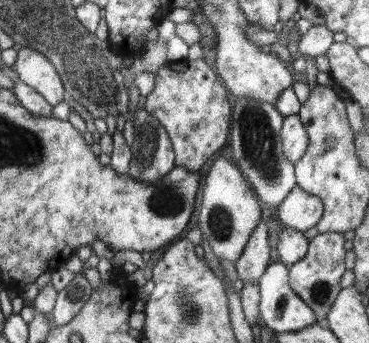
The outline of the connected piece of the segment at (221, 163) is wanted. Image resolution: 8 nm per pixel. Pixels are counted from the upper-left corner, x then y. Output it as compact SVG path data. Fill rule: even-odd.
M224 157L216 159L208 171L197 227L203 233L203 237L209 241L210 247L220 260L226 259L234 263L242 255L250 234L263 219L262 203L250 189L252 187L242 177L239 169Z

